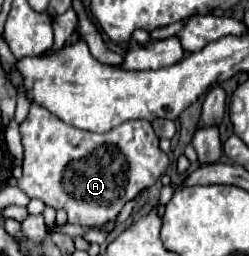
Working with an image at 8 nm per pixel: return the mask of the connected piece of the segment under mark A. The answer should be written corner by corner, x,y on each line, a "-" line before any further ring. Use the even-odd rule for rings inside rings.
30,101
30,113
20,123
24,159
22,159
22,177
18,179
18,187
28,197
42,199
48,207
64,209
68,213
68,223
96,227
102,231
112,231
116,227
116,217
122,207
140,195
144,189
152,187
160,175
168,169
168,155
160,151
158,137
148,121
126,121
108,133
90,133
76,127
66,125
62,119
52,115
48,109

